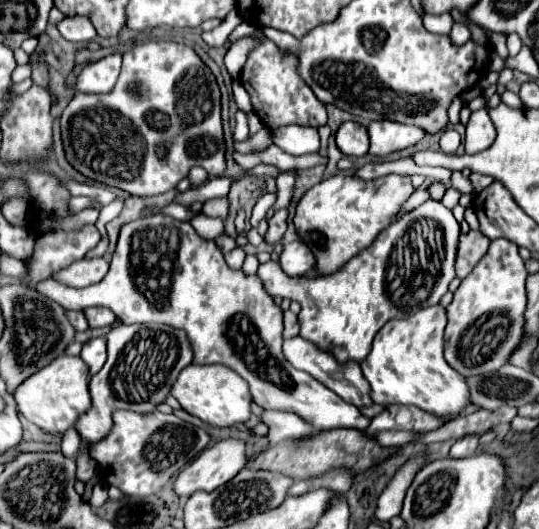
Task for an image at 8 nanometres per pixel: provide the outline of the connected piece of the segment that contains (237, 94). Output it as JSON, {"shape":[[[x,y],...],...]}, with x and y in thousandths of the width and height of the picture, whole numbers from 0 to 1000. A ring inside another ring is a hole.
{"shape":[[[432,149],[432,157],[429,157],[429,172],[432,172],[432,183],[436,183],[443,206],[451,206],[451,210],[458,214],[458,210],[466,206],[466,191],[462,191],[458,172],[451,168],[451,161],[447,161],[440,149]]]}

